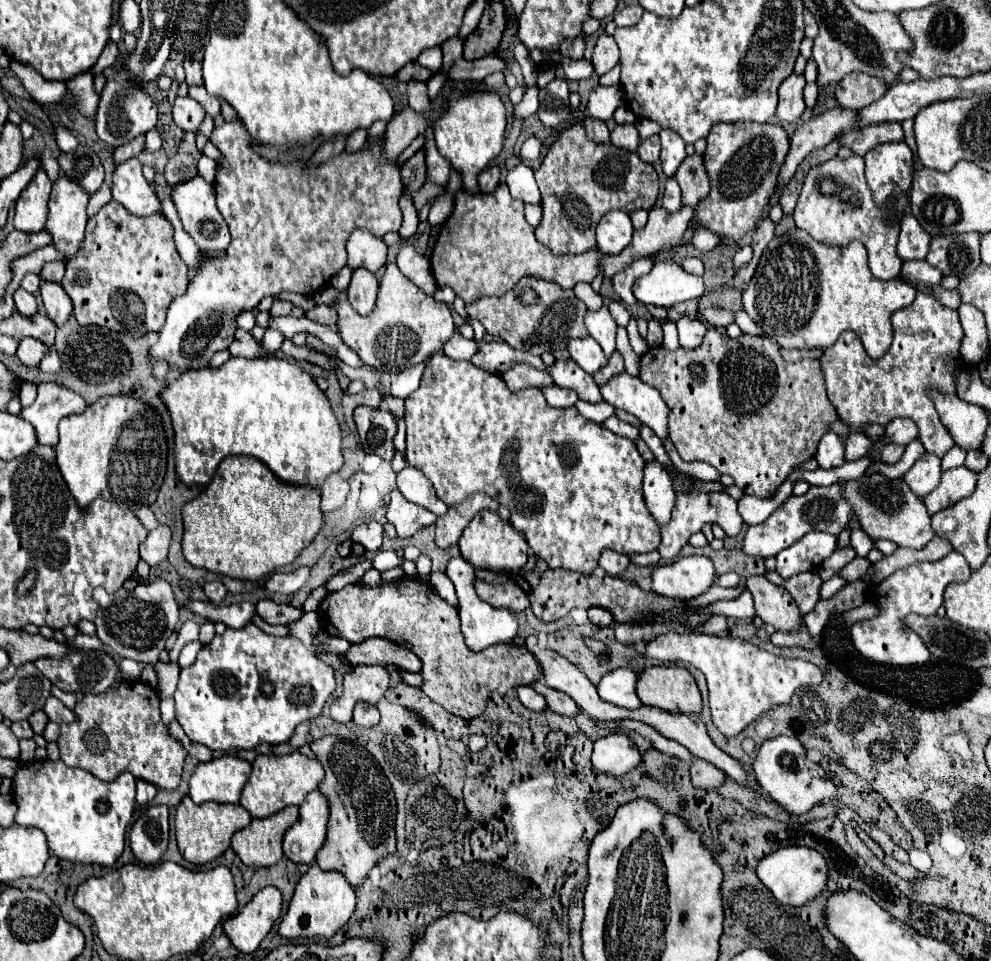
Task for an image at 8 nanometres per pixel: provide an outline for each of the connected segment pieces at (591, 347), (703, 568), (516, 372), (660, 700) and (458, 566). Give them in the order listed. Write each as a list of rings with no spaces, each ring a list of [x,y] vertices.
[[[592,337],[572,339],[568,343],[568,351],[570,351],[570,357],[590,375],[594,375],[596,371],[600,371],[602,367],[608,365],[608,357],[604,355],[602,347]]]
[[[680,557],[668,565],[658,565],[652,573],[652,591],[670,599],[694,599],[712,587],[716,579],[714,563],[708,557]]]
[[[528,365],[512,367],[512,371],[506,371],[504,381],[506,381],[508,389],[514,393],[528,389],[528,387],[542,389],[542,387],[550,387],[554,383],[550,375],[546,375],[544,371],[536,371],[534,367],[528,367]]]
[[[648,667],[636,685],[642,705],[668,713],[702,713],[702,697],[694,677],[680,667]]]
[[[450,559],[446,575],[450,577],[450,581],[456,587],[456,595],[458,595],[458,603],[460,603],[460,627],[462,627],[464,639],[472,651],[482,651],[482,649],[486,649],[490,645],[498,645],[498,643],[510,643],[516,637],[516,631],[518,631],[516,615],[512,611],[500,611],[500,609],[488,607],[488,603],[484,603],[476,595],[474,567],[468,567],[468,563],[464,563],[464,559]]]

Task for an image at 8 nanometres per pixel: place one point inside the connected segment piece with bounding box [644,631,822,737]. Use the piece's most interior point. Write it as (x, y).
(745, 682)

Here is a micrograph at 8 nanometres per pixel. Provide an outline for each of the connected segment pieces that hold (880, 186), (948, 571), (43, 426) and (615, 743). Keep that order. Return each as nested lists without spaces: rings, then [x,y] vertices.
[[[904,141],[882,143],[864,155],[866,161],[866,181],[878,205],[896,197],[898,219],[904,215],[906,193],[912,181],[912,151]]]
[[[958,551],[948,553],[940,561],[934,561],[934,563],[914,563],[912,567],[906,567],[902,571],[892,573],[880,585],[870,587],[868,599],[872,603],[876,599],[878,615],[872,617],[872,619],[854,623],[848,629],[852,645],[856,647],[856,651],[860,655],[864,655],[866,659],[870,659],[874,663],[894,665],[894,667],[926,665],[930,661],[930,651],[924,645],[924,641],[920,639],[920,635],[916,635],[912,630],[907,629],[904,617],[910,615],[910,613],[932,615],[942,605],[942,595],[944,595],[946,585],[950,585],[954,581],[966,581],[970,577],[970,573],[972,571],[970,571],[966,559]]]
[[[40,383],[36,401],[22,411],[22,419],[32,423],[40,445],[58,443],[58,421],[68,415],[84,413],[84,399],[58,383]]]
[[[612,733],[594,743],[592,765],[604,775],[622,777],[642,761],[638,747],[628,735]]]

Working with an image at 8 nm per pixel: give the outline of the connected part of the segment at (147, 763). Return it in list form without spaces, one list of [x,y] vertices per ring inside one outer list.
[[[126,681],[118,689],[86,695],[74,707],[78,721],[60,725],[58,747],[62,761],[70,767],[90,771],[102,781],[112,781],[128,771],[136,779],[154,783],[160,789],[176,789],[186,751],[170,737],[168,727],[162,723],[158,703],[158,693],[142,681]]]

